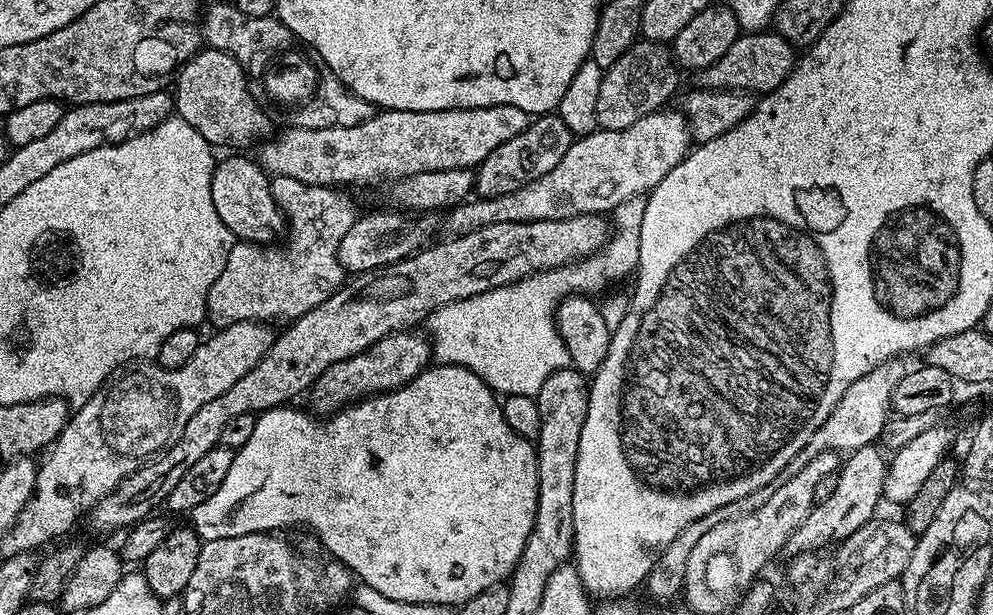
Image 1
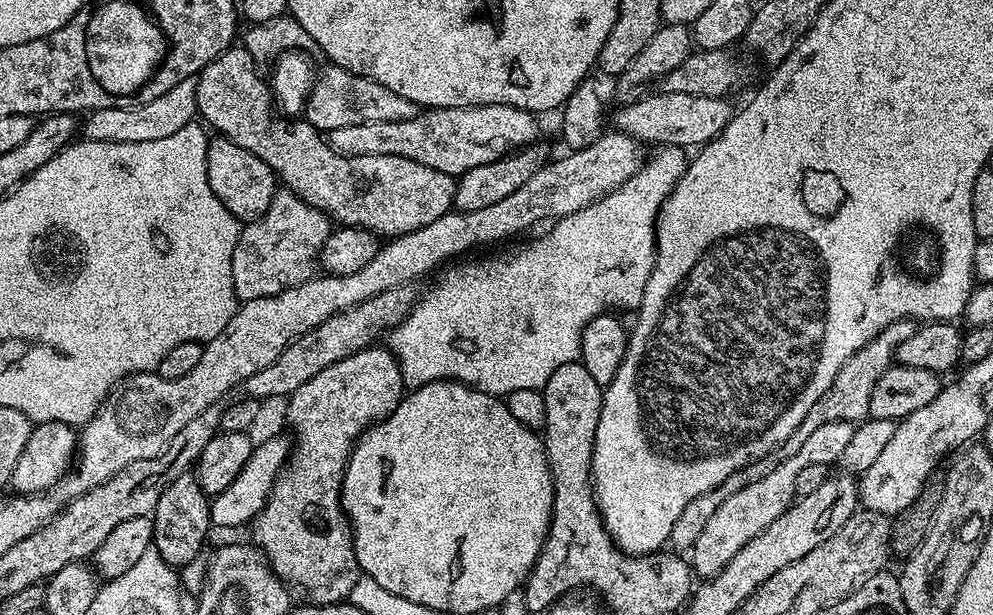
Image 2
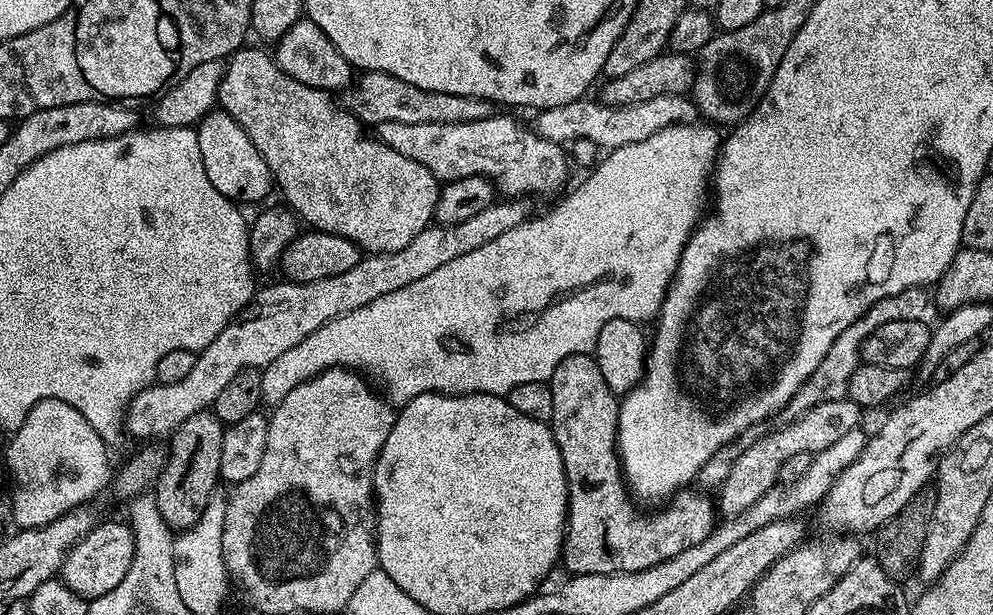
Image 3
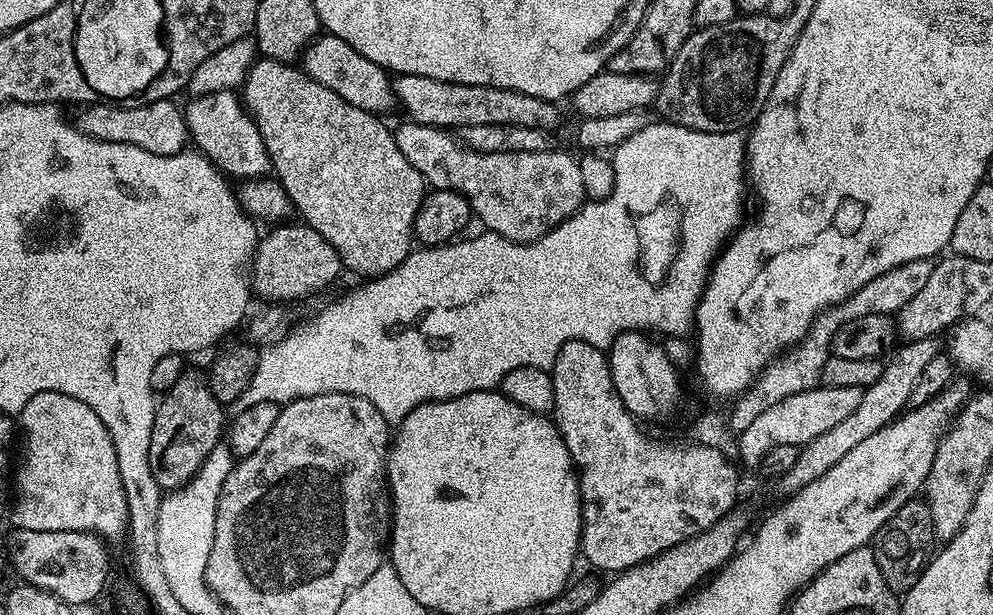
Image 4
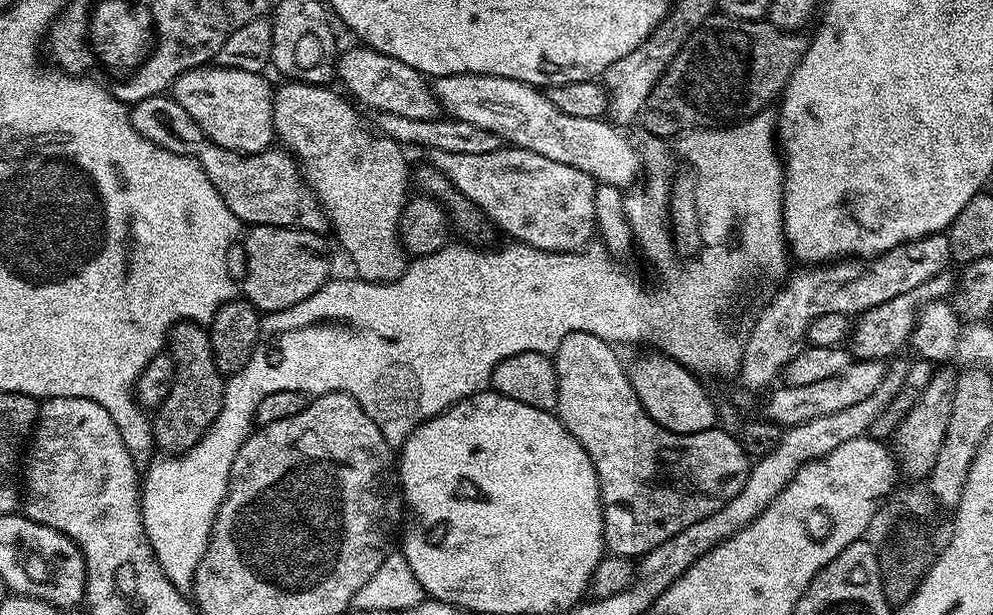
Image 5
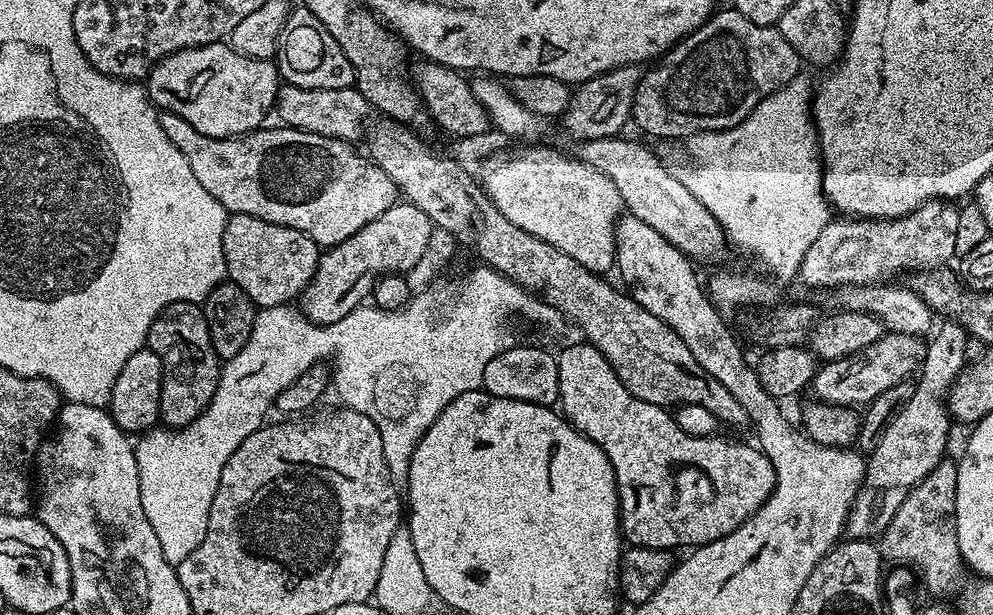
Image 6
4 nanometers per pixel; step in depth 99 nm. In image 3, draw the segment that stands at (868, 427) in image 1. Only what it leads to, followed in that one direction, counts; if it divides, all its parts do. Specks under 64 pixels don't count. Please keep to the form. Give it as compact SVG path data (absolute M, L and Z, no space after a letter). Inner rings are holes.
M923 288L902 290L902 294L882 298L861 320L853 322L837 338L834 346L830 346L830 350L826 354L826 358L822 358L818 370L814 370L814 374L810 379L793 395L786 409L787 415L790 414L789 417L795 418L804 415L809 409L818 406L822 402L845 399L848 394L850 378L854 374L856 367L861 363L860 345L863 344L869 334L874 330L878 330L878 326L882 326L886 322L894 322L895 320L917 320L923 324L931 325L937 319L936 312L938 313L938 308L934 303L933 297Z

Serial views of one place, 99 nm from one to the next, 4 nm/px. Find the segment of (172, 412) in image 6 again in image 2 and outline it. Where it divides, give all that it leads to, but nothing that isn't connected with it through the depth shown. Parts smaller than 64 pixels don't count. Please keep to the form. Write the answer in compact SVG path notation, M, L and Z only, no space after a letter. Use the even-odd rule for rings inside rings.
M191 471L182 473L158 498L156 511L152 513L152 543L170 567L182 570L201 555L200 550L208 540L208 528L213 527L210 498L198 486Z

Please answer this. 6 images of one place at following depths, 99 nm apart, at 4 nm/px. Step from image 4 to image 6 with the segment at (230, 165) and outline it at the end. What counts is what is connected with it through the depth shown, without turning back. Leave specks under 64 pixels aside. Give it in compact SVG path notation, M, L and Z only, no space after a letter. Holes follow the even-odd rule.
M221 42L178 50L162 58L157 64L152 65L152 70L146 77L146 87L148 97L152 99L157 109L178 114L178 118L190 122L190 126L194 126L198 134L206 134L224 140L227 136L244 136L248 132L255 132L265 123L264 115L271 108L273 111L280 94L282 81L272 60L255 60L234 50L231 43Z

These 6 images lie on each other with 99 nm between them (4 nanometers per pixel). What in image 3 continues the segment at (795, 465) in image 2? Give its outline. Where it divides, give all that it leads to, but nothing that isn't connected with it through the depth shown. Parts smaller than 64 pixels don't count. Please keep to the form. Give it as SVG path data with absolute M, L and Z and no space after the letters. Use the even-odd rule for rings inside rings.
M845 398L822 402L809 409L804 415L797 416L788 422L792 424L770 433L769 436L762 437L761 440L754 441L745 452L743 449L737 455L726 482L722 482L719 486L719 515L724 518L737 516L742 514L742 510L754 506L754 502L758 502L758 498L762 498L762 494L766 494L766 490L770 490L777 484L779 467L782 466L784 459L807 451L815 454L834 446L834 442L838 442L838 438L850 434L850 430L861 427L860 415L862 415L862 409L853 400Z

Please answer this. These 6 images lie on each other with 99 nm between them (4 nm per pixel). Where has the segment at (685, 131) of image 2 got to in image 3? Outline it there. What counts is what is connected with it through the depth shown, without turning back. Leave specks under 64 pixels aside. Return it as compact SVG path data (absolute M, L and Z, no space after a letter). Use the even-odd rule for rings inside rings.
M687 95L649 98L647 102L634 102L634 106L610 106L596 98L585 98L566 102L566 106L550 106L537 111L530 121L533 132L542 140L549 140L561 146L571 146L575 140L594 142L602 150L611 150L618 146L630 146L630 142L642 142L666 126L690 124L697 119L696 105Z

